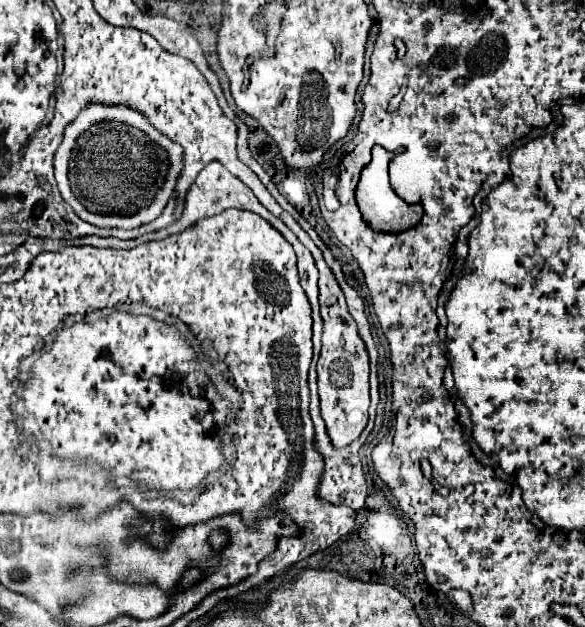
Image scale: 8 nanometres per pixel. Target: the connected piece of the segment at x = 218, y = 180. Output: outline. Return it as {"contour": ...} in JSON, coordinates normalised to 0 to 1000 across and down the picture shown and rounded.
{"contour":[[[361,258],[357,265],[350,265],[350,271],[344,271],[344,278],[337,281],[330,300],[320,306],[320,319],[316,319],[316,338],[313,344],[289,364],[282,367],[272,367],[272,370],[258,370],[258,373],[244,373],[241,383],[244,386],[258,386],[258,383],[279,383],[292,373],[306,373],[313,367],[320,367],[323,360],[330,360],[333,354],[340,354],[344,348],[354,348],[354,344],[368,344],[368,341],[378,341],[381,335],[388,332],[409,332],[409,335],[426,335],[426,338],[436,338],[443,344],[450,344],[467,364],[474,364],[474,370],[480,370],[480,376],[487,376],[487,383],[508,396],[508,376],[501,376],[501,370],[477,351],[470,348],[460,335],[446,332],[446,325],[439,325],[439,316],[432,313],[432,306],[426,306],[426,300],[419,300],[419,293],[412,293],[412,287],[405,287],[391,271],[385,271],[374,258]]]}

